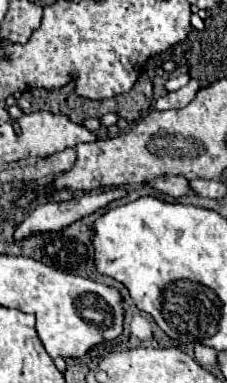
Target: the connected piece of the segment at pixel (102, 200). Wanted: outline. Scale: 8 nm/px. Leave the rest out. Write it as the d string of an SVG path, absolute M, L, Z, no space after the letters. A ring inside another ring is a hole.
M118 187L100 193L82 193L70 201L60 201L60 203L48 201L28 213L28 217L16 227L16 237L28 237L28 233L64 229L72 221L78 221L80 217L86 217L122 197L126 197L126 191Z

